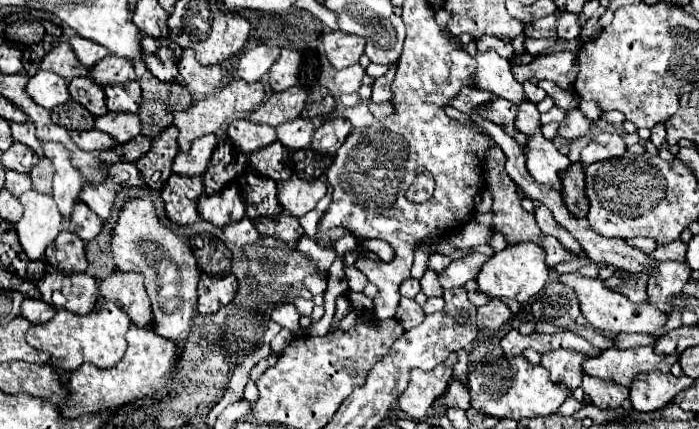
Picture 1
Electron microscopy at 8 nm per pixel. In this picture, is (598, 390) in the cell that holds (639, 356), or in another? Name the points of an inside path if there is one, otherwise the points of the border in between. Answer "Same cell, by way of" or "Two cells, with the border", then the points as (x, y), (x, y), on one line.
Two cells, with the border (583, 373), (597, 377), (599, 380), (607, 380), (609, 383), (620, 384), (625, 386), (625, 388), (629, 388)

